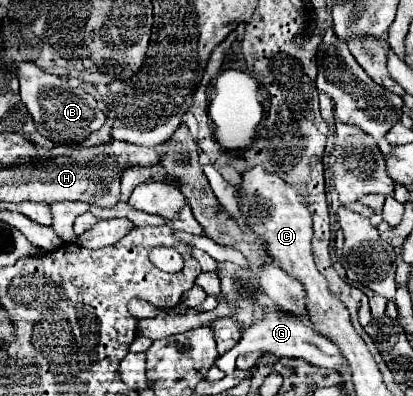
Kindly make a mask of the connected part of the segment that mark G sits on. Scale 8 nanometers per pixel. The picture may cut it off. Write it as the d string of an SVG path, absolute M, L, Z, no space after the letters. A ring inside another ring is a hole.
M263 307L261 311L261 317L259 321L255 321L241 337L241 341L231 349L227 351L225 355L221 355L217 359L217 367L223 371L223 373L231 373L235 369L235 359L243 353L251 353L251 351L259 351L259 353L271 353L271 355L277 355L277 357L299 357L299 359L305 359L307 363L311 365L317 365L317 367L331 367L331 369L337 369L339 373L343 373L347 377L347 363L343 361L339 349L327 341L325 337L317 335L313 331L313 327L307 325L305 319L293 315L293 313L287 313L287 311L281 311L277 307Z

